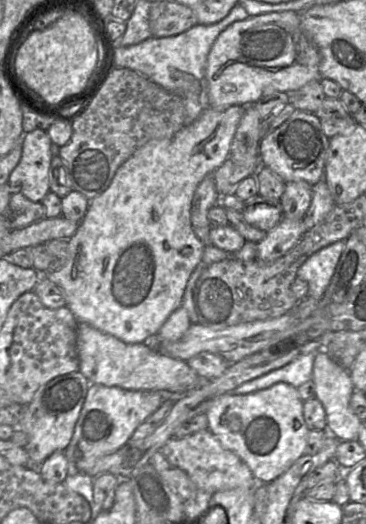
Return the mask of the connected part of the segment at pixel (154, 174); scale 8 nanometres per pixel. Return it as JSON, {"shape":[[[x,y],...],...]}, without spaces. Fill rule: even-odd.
{"shape":[[[234,105],[222,111],[207,106],[194,122],[183,126],[172,138],[150,140],[136,150],[118,168],[109,187],[102,194],[90,200],[87,212],[80,221],[78,229],[68,240],[68,258],[66,263],[57,272],[41,274],[62,290],[66,299],[66,307],[72,312],[78,322],[87,323],[128,344],[149,344],[154,339],[157,339],[157,333],[167,318],[182,305],[187,282],[204,253],[205,245],[197,238],[191,224],[191,206],[194,192],[207,175],[213,174],[228,159],[231,142],[245,110],[246,107],[240,105]]]}

